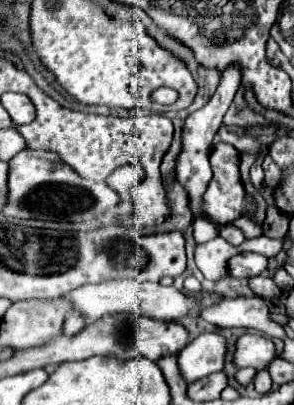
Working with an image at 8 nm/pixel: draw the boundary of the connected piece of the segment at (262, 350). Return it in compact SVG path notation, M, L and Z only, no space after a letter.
M245 333L239 337L235 345L235 363L237 367L255 367L255 369L265 369L275 357L275 347L271 339Z

